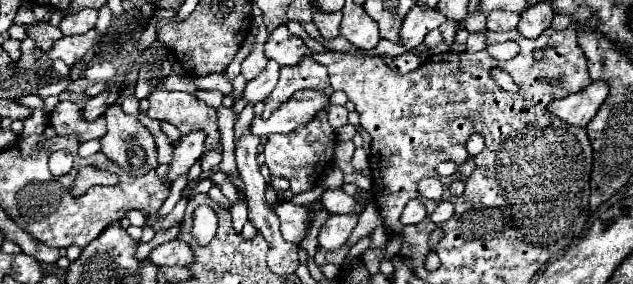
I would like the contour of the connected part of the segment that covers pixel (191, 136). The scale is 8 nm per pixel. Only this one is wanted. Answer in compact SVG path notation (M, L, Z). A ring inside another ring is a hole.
M193 129L193 133L187 133L185 137L181 137L175 145L173 161L169 165L171 167L169 179L165 183L171 185L179 175L187 173L191 165L203 155L203 151L205 151L205 133L201 133L201 129Z

